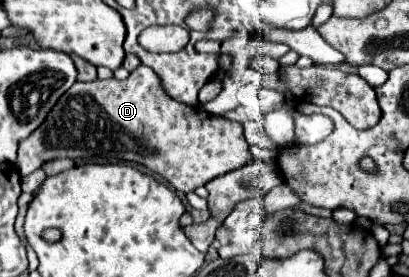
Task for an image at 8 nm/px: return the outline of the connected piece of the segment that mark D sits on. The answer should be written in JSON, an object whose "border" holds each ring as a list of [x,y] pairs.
{"border":[[[142,64],[136,70],[132,70],[126,80],[76,82],[50,110],[46,120],[26,140],[20,140],[16,166],[20,170],[20,176],[26,176],[40,168],[46,160],[54,158],[72,158],[88,162],[136,162],[160,174],[178,192],[184,194],[194,192],[198,186],[204,186],[210,180],[226,172],[238,170],[254,160],[250,144],[246,142],[242,126],[238,122],[170,100],[170,96],[162,92],[158,76]]]}

